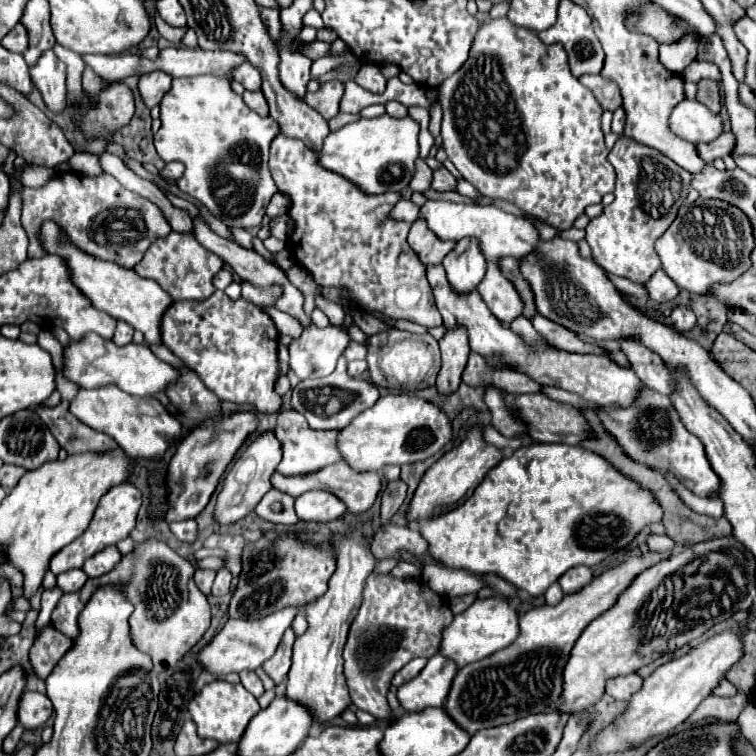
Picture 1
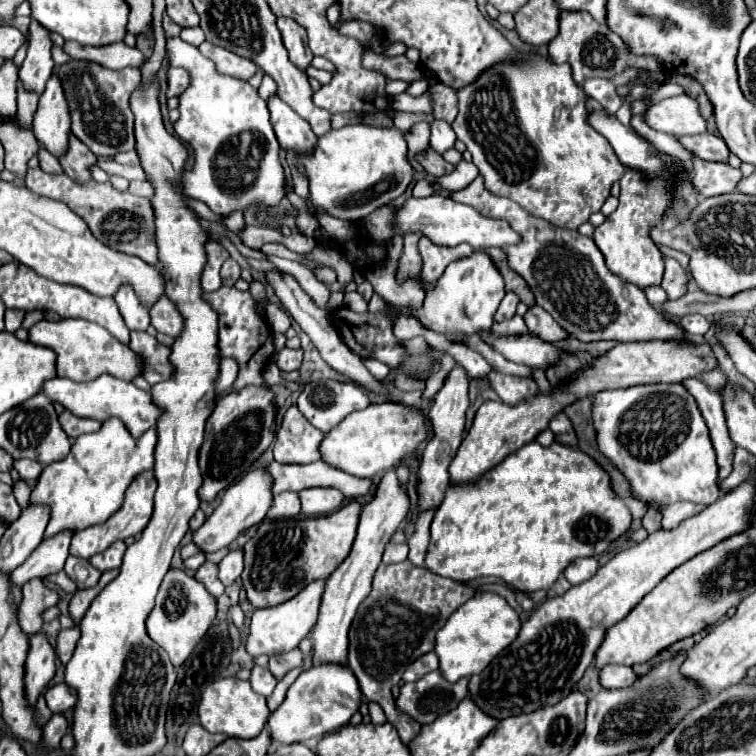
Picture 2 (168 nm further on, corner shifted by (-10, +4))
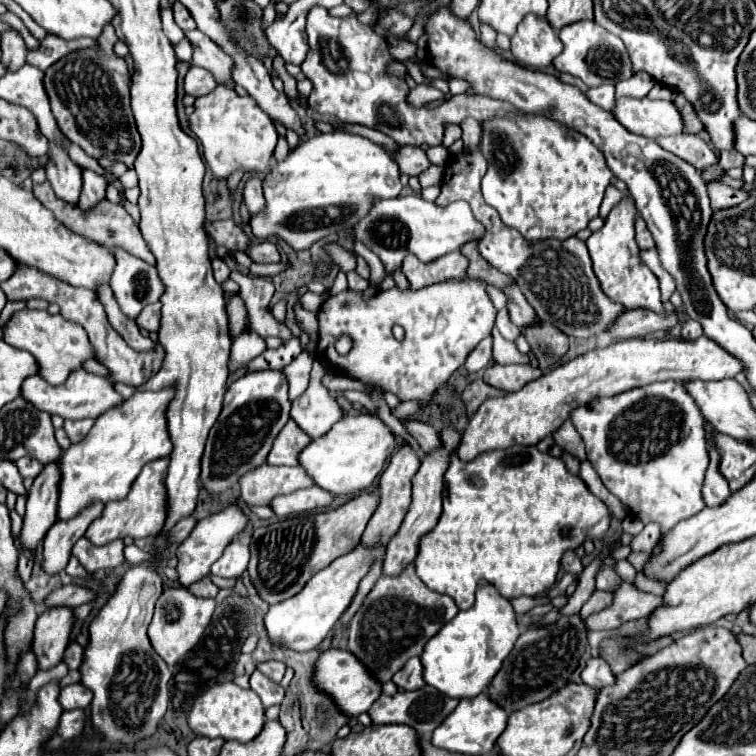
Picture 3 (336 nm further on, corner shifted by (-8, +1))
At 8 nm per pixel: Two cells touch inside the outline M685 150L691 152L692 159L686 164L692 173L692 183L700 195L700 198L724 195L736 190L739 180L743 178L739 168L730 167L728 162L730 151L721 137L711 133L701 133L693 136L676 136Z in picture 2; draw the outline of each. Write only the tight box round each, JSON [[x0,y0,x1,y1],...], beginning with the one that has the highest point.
[[676,133,730,162],[686,157,743,199]]

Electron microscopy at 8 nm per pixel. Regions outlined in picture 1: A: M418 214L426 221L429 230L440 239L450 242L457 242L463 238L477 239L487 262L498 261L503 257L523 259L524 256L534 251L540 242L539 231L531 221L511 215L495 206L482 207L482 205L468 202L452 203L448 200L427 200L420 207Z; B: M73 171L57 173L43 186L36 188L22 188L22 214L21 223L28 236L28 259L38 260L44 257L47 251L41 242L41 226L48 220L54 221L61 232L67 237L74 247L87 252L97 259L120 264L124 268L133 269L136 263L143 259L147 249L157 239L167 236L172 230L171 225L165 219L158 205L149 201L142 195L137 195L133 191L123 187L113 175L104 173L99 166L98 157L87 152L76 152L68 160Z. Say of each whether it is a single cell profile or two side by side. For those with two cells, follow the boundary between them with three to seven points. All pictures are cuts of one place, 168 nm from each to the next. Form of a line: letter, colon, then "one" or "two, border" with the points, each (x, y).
A: one
B: two, border (73, 171), (90, 176), (103, 173)

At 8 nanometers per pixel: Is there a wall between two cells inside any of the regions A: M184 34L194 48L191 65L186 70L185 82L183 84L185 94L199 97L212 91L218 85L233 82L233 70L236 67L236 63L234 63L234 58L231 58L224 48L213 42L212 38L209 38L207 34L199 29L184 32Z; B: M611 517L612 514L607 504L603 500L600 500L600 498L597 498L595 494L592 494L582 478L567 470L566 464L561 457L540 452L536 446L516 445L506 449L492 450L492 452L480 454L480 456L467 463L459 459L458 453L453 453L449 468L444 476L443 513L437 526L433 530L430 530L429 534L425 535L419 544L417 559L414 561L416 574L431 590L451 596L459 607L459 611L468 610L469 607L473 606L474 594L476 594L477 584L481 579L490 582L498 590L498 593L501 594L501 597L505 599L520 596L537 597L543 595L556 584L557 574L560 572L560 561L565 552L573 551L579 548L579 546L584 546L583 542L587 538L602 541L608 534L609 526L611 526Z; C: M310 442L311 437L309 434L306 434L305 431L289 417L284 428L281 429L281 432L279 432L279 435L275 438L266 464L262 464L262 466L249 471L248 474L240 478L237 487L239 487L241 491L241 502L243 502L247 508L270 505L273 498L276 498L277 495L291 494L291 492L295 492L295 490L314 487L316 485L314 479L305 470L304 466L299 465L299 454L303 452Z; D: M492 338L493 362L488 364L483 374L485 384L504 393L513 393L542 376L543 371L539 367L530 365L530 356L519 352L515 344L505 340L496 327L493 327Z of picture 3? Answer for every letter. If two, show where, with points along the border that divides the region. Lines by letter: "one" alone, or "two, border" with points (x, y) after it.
A: two, border (191, 64), (204, 68), (218, 84)
B: one
C: two, border (266, 463), (289, 466), (299, 465)
D: two, border (493, 362), (501, 364), (524, 363), (529, 365)

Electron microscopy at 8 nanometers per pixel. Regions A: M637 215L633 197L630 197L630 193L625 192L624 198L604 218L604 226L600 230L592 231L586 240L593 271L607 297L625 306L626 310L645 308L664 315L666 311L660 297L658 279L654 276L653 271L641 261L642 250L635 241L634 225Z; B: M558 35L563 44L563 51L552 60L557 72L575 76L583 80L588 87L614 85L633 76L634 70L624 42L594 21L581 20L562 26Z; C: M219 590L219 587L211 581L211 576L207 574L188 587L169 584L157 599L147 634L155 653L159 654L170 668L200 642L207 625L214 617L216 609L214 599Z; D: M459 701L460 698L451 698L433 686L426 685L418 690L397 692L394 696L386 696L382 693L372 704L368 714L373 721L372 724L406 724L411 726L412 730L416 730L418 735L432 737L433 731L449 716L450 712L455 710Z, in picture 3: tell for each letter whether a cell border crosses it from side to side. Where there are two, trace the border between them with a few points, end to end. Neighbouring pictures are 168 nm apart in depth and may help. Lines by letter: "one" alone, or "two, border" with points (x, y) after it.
A: one
B: one
C: two, border (188, 587), (198, 597), (213, 599)
D: one

